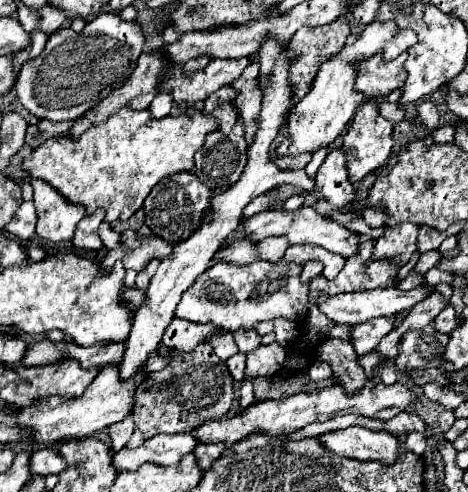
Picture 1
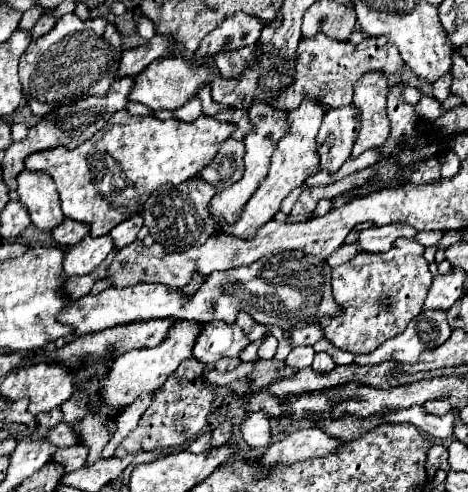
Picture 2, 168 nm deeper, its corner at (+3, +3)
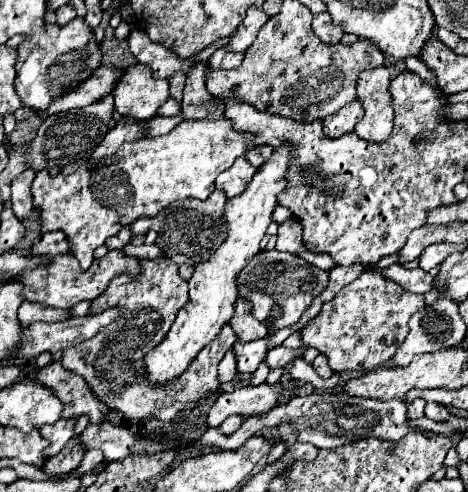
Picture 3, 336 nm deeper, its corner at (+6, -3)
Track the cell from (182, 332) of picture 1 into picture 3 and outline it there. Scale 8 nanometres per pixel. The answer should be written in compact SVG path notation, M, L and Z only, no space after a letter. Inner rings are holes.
M236 340L232 344L232 352L236 356L238 372L256 372L258 364L268 354L268 348L266 348L266 340L254 340L254 342Z

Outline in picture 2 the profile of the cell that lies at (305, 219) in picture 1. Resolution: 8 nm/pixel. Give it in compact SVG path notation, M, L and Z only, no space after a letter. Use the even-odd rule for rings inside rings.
M389 224L389 226L373 226L359 234L357 244L367 252L385 252L393 248L397 238L415 238L417 230L409 224Z

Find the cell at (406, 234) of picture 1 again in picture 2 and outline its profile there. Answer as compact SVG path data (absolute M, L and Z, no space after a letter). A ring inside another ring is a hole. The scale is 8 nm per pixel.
M399 238L387 254L363 252L351 262L333 268L333 298L341 306L341 314L337 318L325 318L325 322L319 322L319 326L325 330L325 338L333 346L351 354L369 354L385 340L401 334L407 328L407 324L421 312L429 286L431 286L431 272L427 268L427 260L423 258L423 246L415 240ZM381 298L389 298L391 304L381 306Z

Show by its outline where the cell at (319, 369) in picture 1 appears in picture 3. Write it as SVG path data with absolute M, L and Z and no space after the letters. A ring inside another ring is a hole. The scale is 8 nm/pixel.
M318 356L316 360L314 360L314 370L316 370L316 374L320 376L320 378L330 378L332 376L332 368L328 366L328 360L326 360L326 356Z

